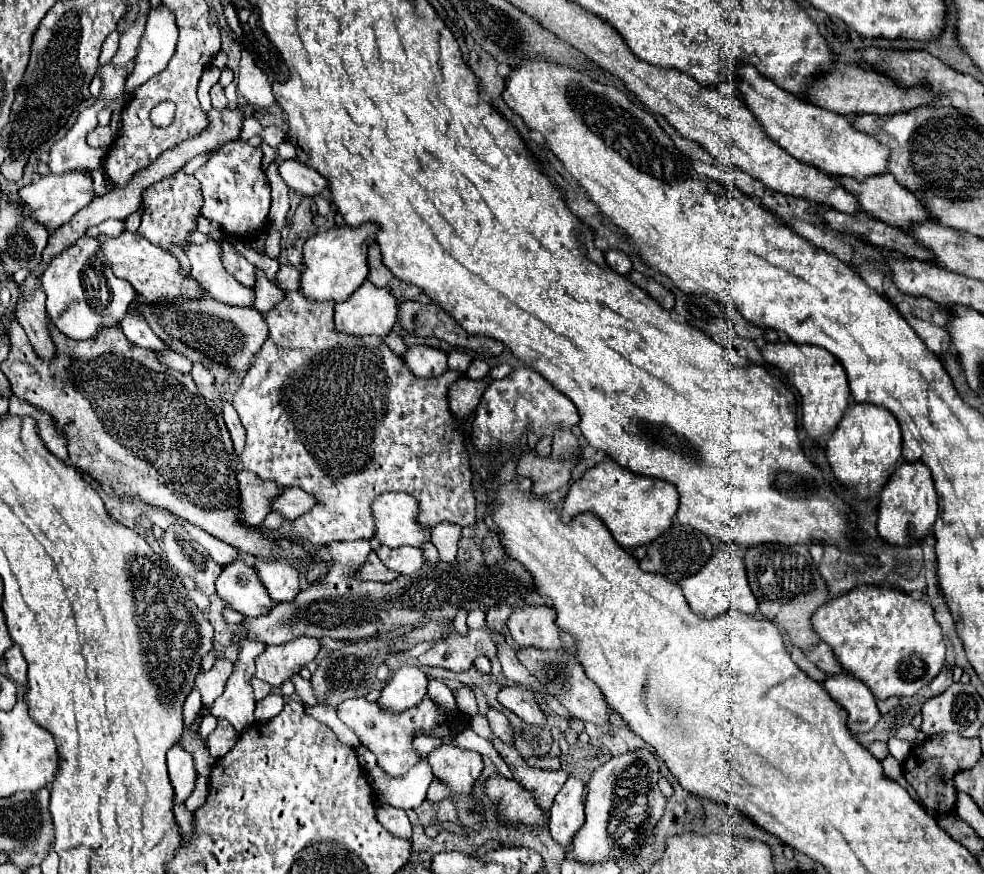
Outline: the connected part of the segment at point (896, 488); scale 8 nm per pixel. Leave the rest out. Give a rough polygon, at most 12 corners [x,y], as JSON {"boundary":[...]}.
{"boundary":[[900,464],[880,494],[878,534],[922,544],[938,516],[930,470]]}

